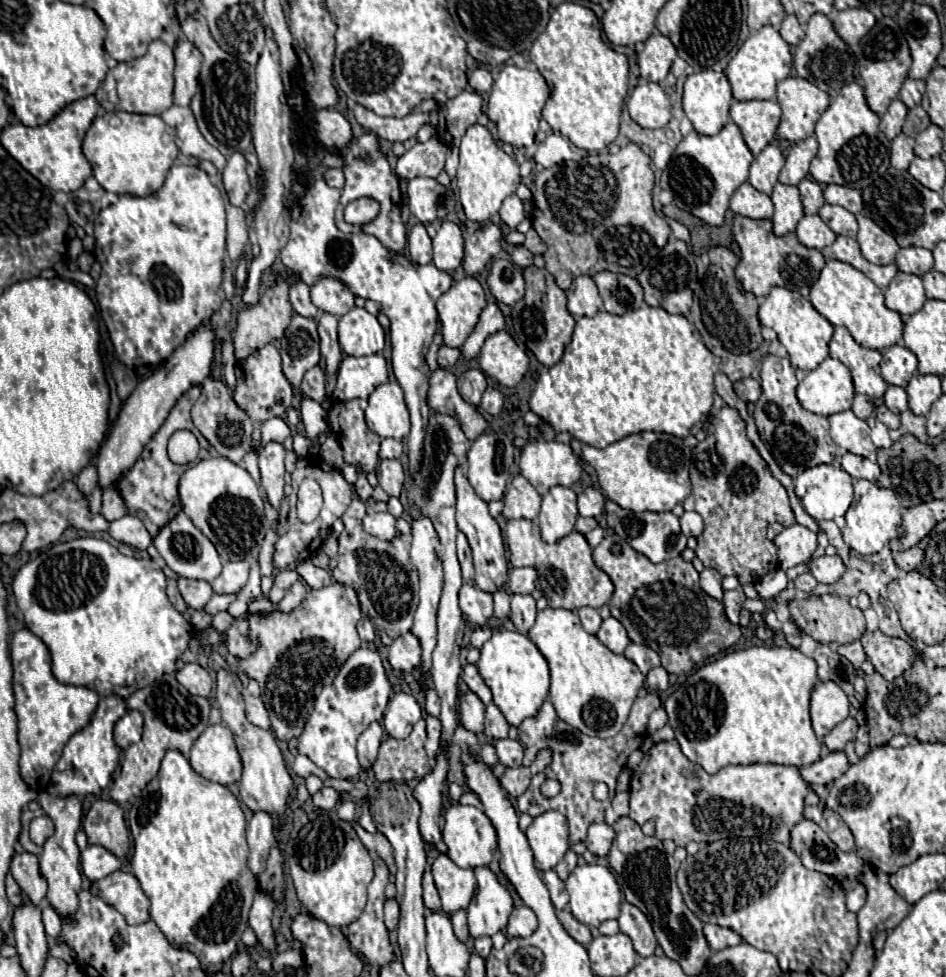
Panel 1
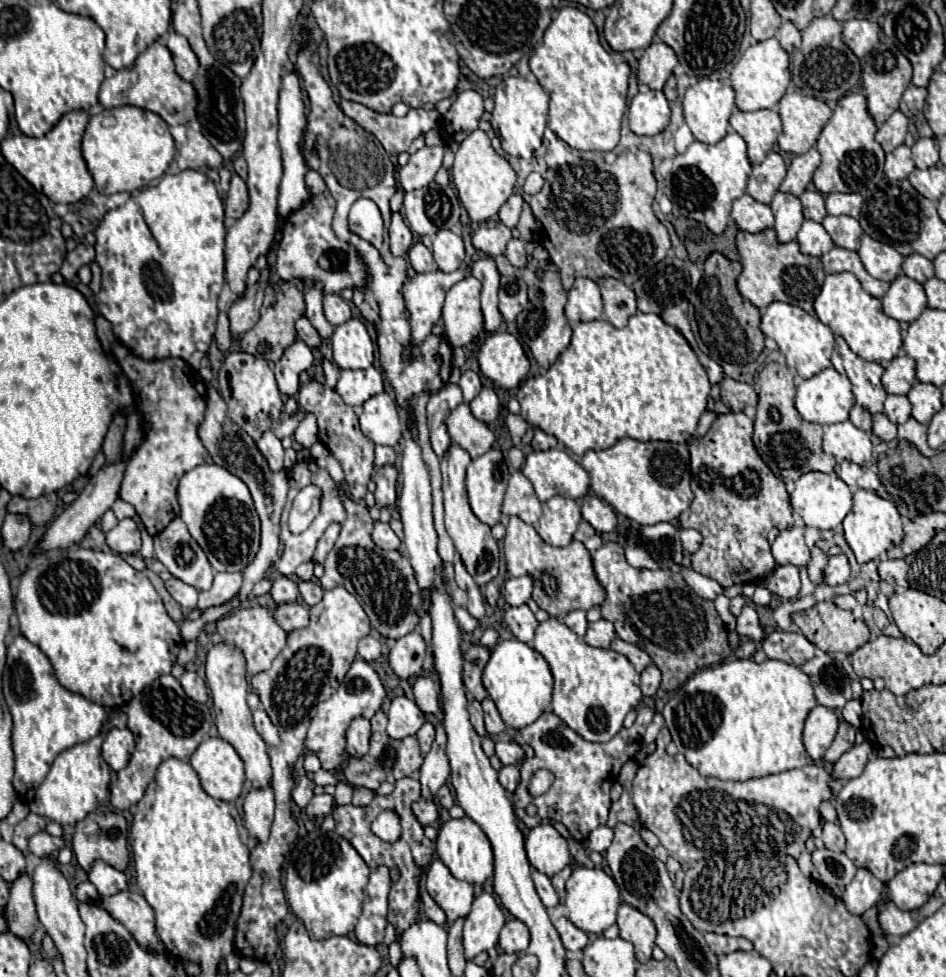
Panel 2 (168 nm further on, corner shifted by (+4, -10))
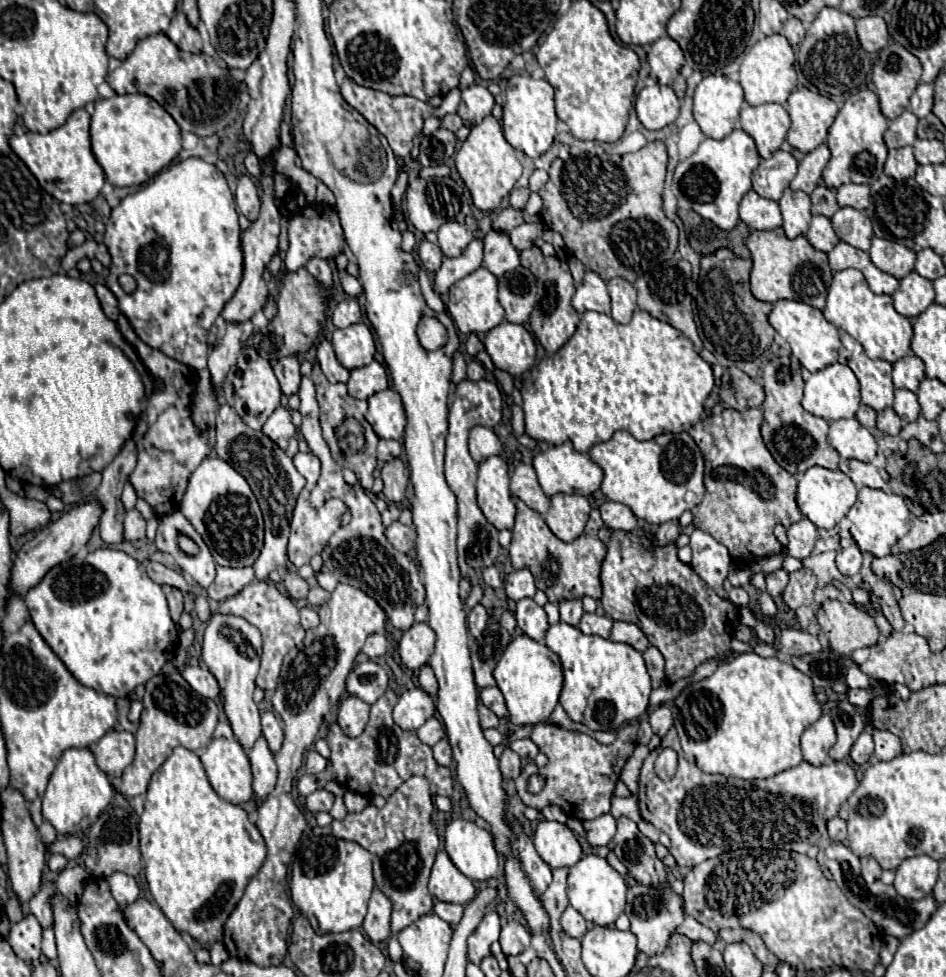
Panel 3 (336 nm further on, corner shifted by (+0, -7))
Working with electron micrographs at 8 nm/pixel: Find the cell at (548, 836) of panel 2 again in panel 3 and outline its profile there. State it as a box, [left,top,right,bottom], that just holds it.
[534,820,582,868]

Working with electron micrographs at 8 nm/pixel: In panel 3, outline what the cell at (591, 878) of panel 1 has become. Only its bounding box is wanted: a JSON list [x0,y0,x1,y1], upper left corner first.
[568,854,626,926]

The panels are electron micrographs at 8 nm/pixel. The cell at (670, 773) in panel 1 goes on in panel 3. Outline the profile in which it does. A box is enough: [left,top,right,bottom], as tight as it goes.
[640,730,858,868]

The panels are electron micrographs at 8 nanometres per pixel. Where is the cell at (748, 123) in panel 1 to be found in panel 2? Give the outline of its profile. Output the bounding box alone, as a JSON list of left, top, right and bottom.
[730,109,782,165]

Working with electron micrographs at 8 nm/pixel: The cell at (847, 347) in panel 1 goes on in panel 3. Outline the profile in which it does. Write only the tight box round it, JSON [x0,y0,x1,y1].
[838,330,894,412]

